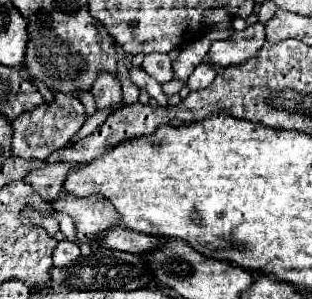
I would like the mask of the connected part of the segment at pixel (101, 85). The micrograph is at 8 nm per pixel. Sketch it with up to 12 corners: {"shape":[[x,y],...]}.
{"shape":[[100,72],[92,86],[98,110],[118,110],[120,82]]}

